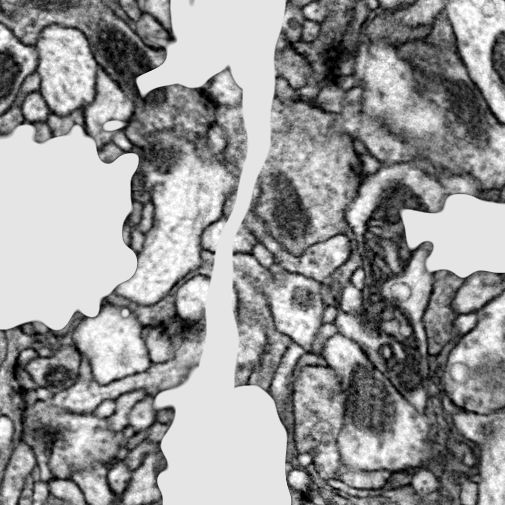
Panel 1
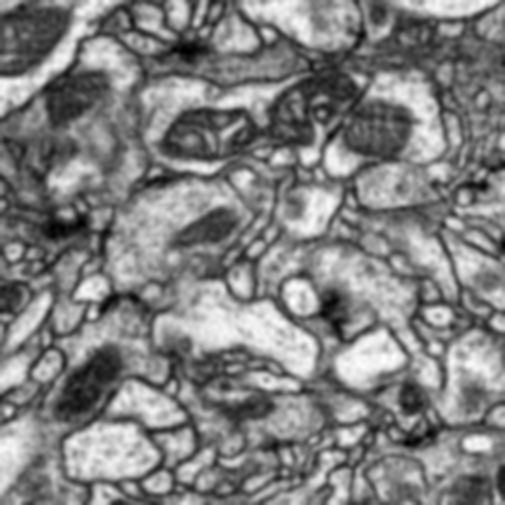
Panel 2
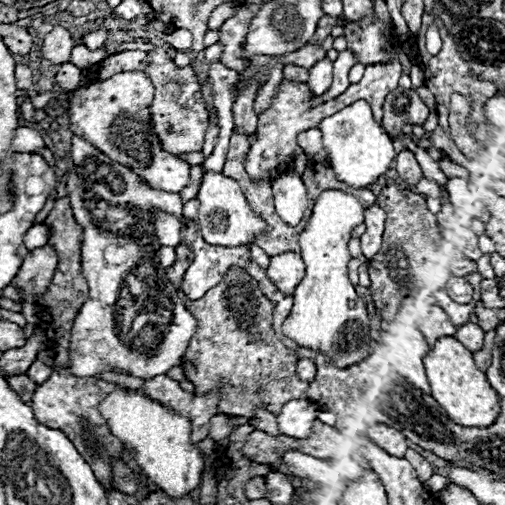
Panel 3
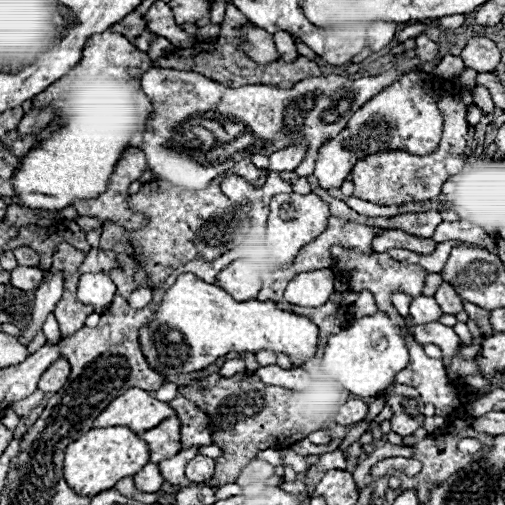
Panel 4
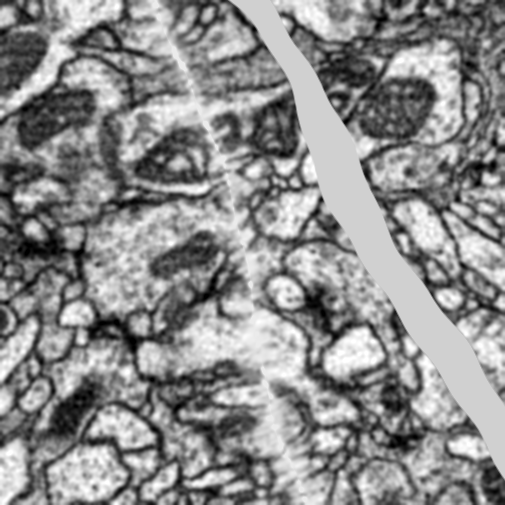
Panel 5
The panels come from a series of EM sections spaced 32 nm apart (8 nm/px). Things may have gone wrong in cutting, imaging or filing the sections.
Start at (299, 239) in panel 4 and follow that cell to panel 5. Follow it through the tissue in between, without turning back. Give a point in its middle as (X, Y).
(283, 219)

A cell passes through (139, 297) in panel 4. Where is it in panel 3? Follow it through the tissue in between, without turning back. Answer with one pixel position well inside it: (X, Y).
(306, 369)

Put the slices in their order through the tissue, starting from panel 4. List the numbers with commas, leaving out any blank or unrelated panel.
4, 3, 1, 2, 5

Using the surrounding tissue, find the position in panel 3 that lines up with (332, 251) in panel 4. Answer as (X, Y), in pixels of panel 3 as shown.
(255, 172)

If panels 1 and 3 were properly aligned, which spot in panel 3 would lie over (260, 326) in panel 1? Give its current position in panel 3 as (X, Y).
(251, 179)

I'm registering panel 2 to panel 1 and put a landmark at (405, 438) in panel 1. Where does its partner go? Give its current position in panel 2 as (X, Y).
(404, 96)

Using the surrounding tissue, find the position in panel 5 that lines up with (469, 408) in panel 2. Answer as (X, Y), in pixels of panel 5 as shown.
(450, 410)

